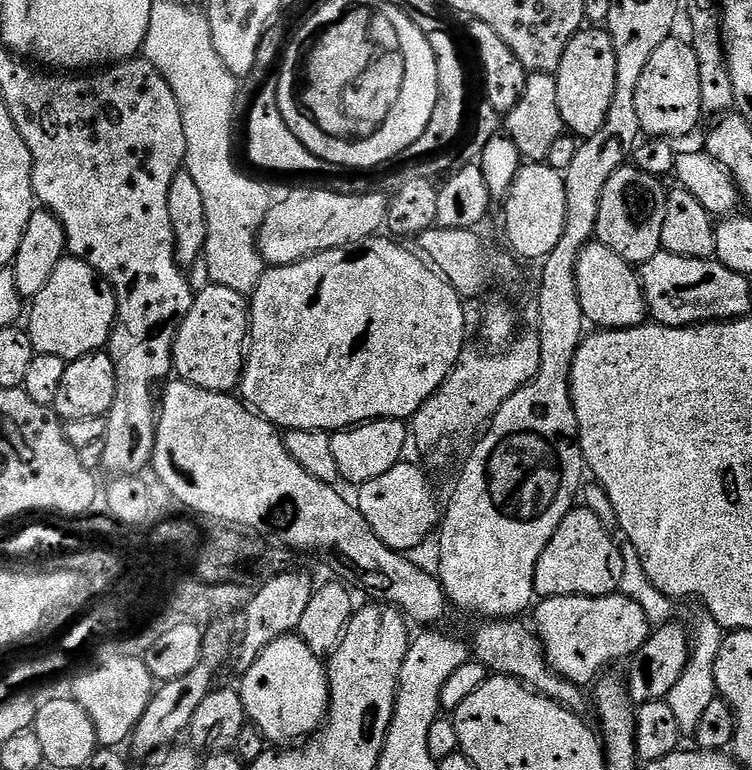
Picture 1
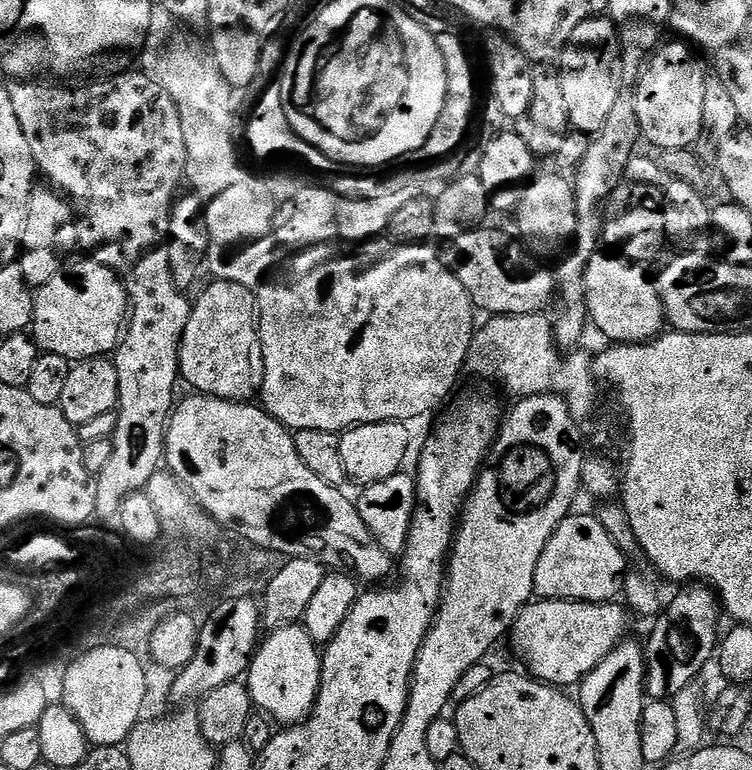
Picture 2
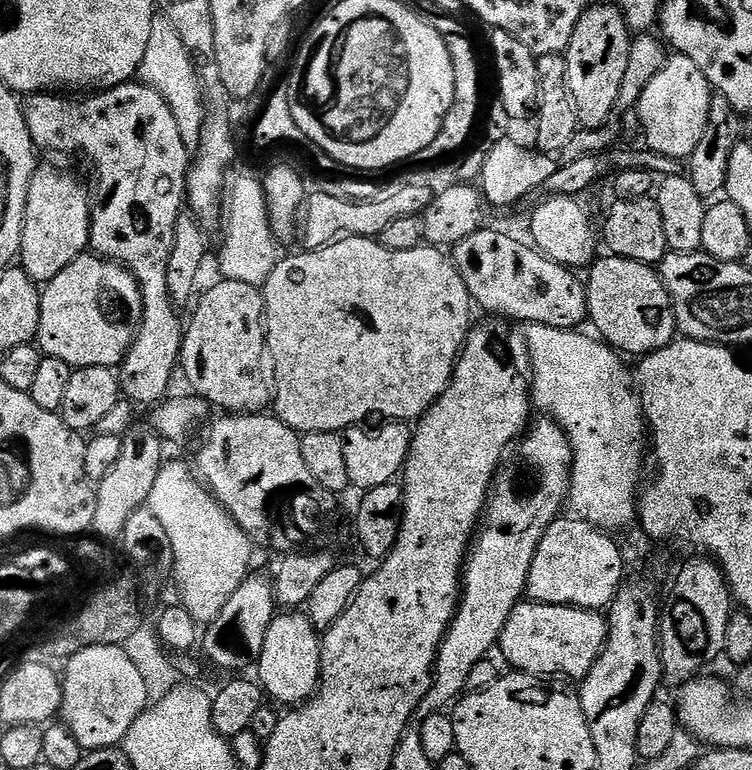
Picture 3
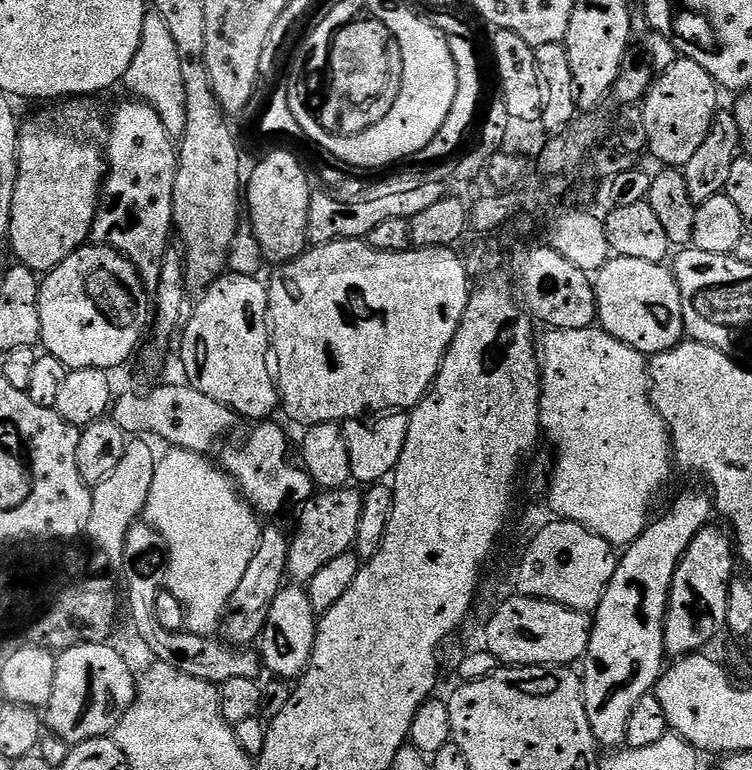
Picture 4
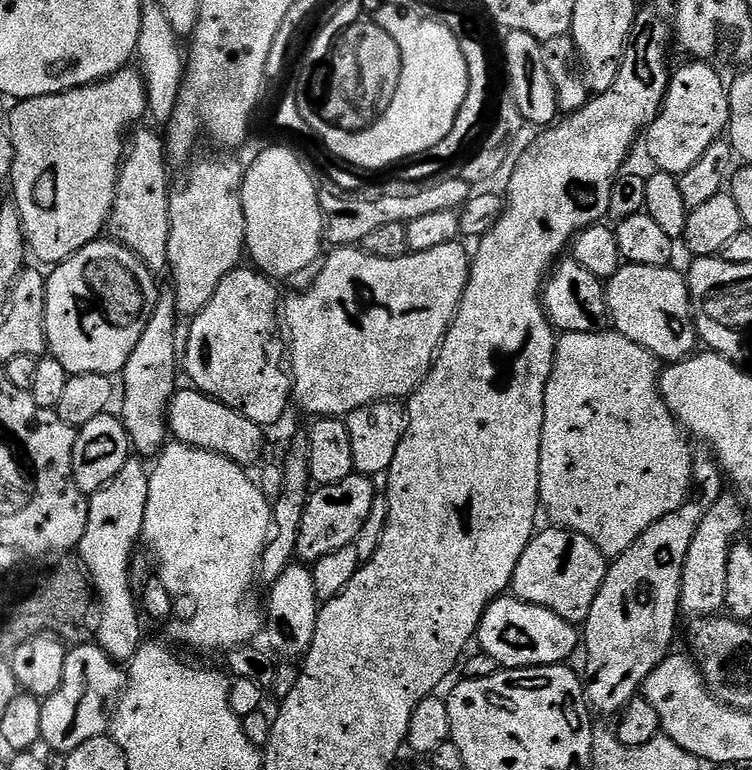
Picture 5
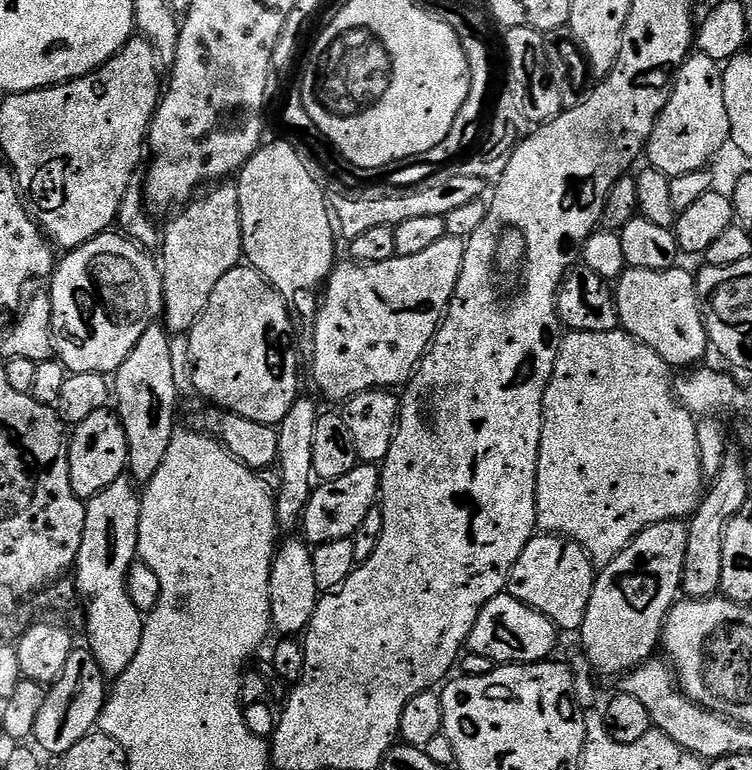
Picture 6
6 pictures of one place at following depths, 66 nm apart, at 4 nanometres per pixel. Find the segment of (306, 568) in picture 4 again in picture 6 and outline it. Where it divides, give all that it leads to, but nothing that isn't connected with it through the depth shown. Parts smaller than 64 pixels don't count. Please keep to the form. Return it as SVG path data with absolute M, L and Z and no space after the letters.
M357 463L350 474L343 478L334 478L317 483L312 489L312 496L306 502L302 517L303 539L309 545L315 546L334 542L335 540L350 540L355 536L358 526L370 510L377 507L380 500L380 468L374 464Z

